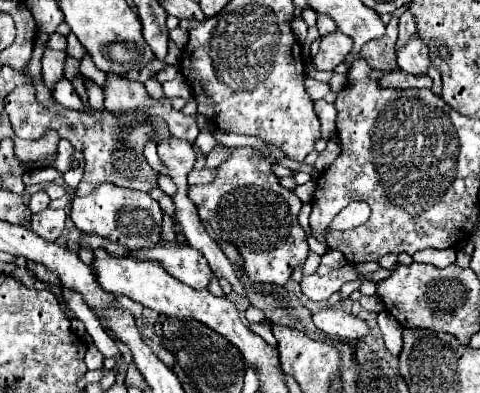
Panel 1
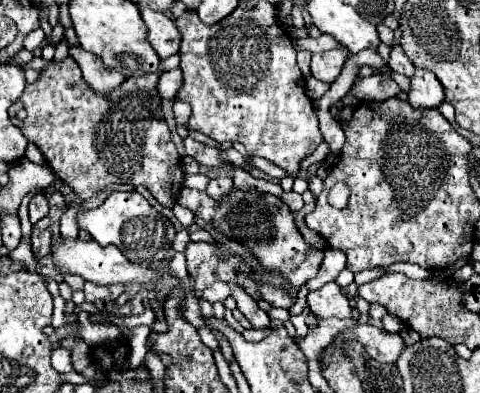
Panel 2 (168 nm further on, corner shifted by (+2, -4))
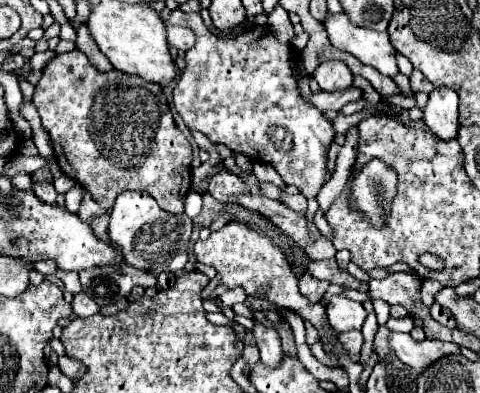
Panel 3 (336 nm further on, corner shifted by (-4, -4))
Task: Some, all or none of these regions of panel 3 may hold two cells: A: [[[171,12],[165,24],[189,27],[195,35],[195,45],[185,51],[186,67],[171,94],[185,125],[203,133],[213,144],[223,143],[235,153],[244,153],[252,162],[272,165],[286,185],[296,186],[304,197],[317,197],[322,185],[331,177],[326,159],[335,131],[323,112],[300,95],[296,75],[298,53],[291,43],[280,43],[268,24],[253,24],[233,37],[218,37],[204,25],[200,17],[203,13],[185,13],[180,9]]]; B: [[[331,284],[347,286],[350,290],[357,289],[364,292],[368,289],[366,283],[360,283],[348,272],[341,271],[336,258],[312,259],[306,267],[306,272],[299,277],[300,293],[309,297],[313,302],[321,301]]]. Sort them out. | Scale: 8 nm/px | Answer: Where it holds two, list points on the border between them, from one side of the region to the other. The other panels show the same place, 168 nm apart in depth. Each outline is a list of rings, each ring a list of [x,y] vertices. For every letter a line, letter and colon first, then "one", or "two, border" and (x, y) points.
A: one
B: two, border (306, 272), (318, 279), (327, 280), (330, 284)

